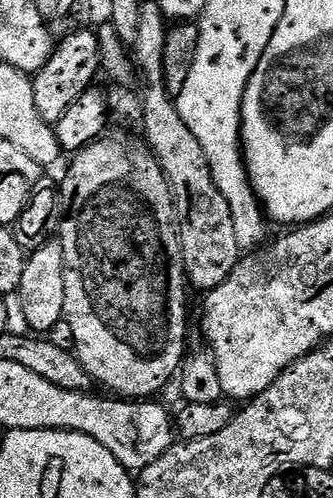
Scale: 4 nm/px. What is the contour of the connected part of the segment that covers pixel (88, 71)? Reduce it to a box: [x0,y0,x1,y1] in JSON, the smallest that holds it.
[32,29,101,125]

